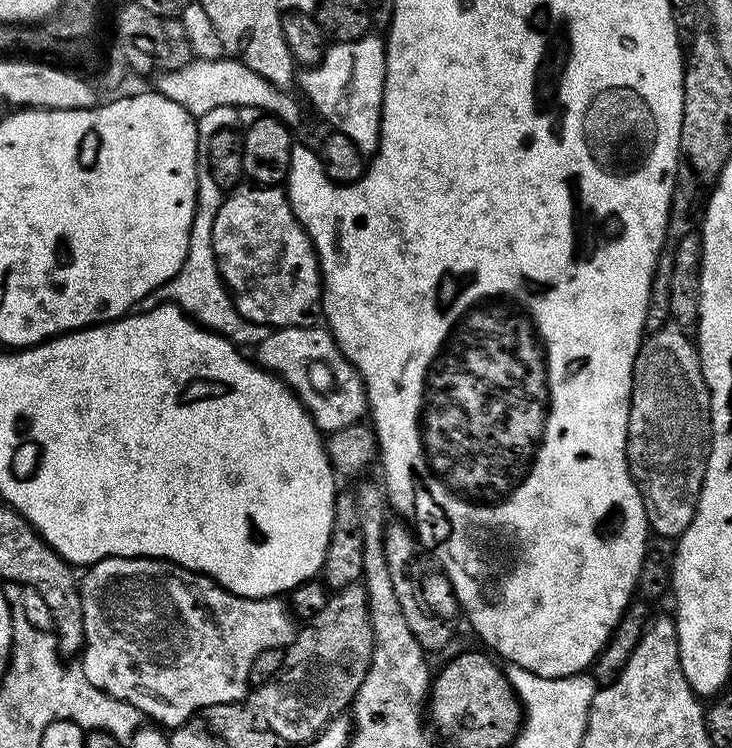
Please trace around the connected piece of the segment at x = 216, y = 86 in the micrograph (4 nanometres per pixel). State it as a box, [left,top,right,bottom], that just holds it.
[156,58,301,126]

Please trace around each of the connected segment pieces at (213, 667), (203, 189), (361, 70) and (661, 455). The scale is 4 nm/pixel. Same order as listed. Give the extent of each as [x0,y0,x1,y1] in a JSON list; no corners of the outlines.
[[79,556,294,730],[142,162,272,346],[298,34,386,154],[628,322,712,538]]

